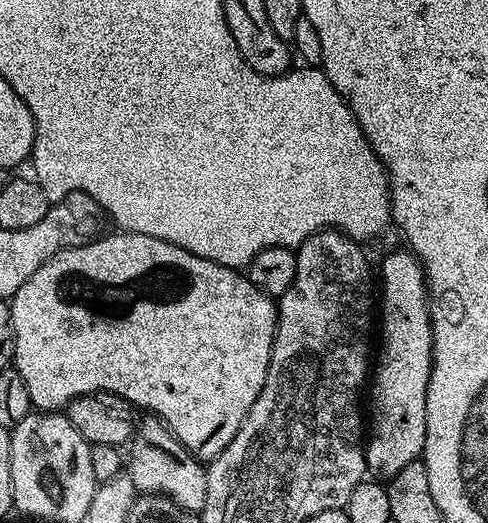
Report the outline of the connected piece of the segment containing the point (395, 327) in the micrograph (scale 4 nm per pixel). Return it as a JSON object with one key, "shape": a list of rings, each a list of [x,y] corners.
{"shape":[[[401,247],[397,253],[392,253],[384,262],[378,265],[378,277],[384,280],[384,294],[378,297],[378,329],[380,325],[380,354],[374,357],[374,368],[370,373],[370,388],[366,393],[366,401],[372,406],[366,409],[366,444],[364,446],[364,463],[367,472],[376,479],[390,479],[406,467],[406,463],[417,460],[423,454],[426,443],[426,387],[430,383],[430,371],[432,370],[432,320],[428,314],[428,282],[424,280],[424,266],[420,263],[420,258],[407,248]]]}

